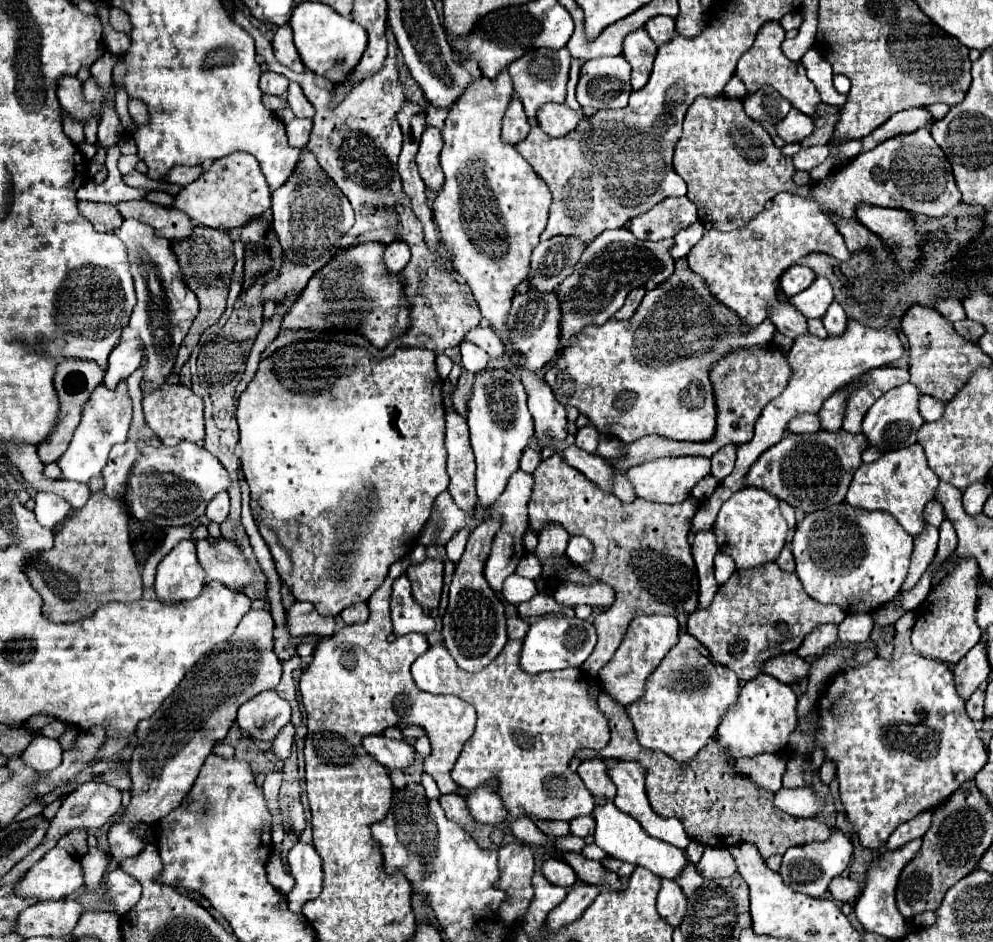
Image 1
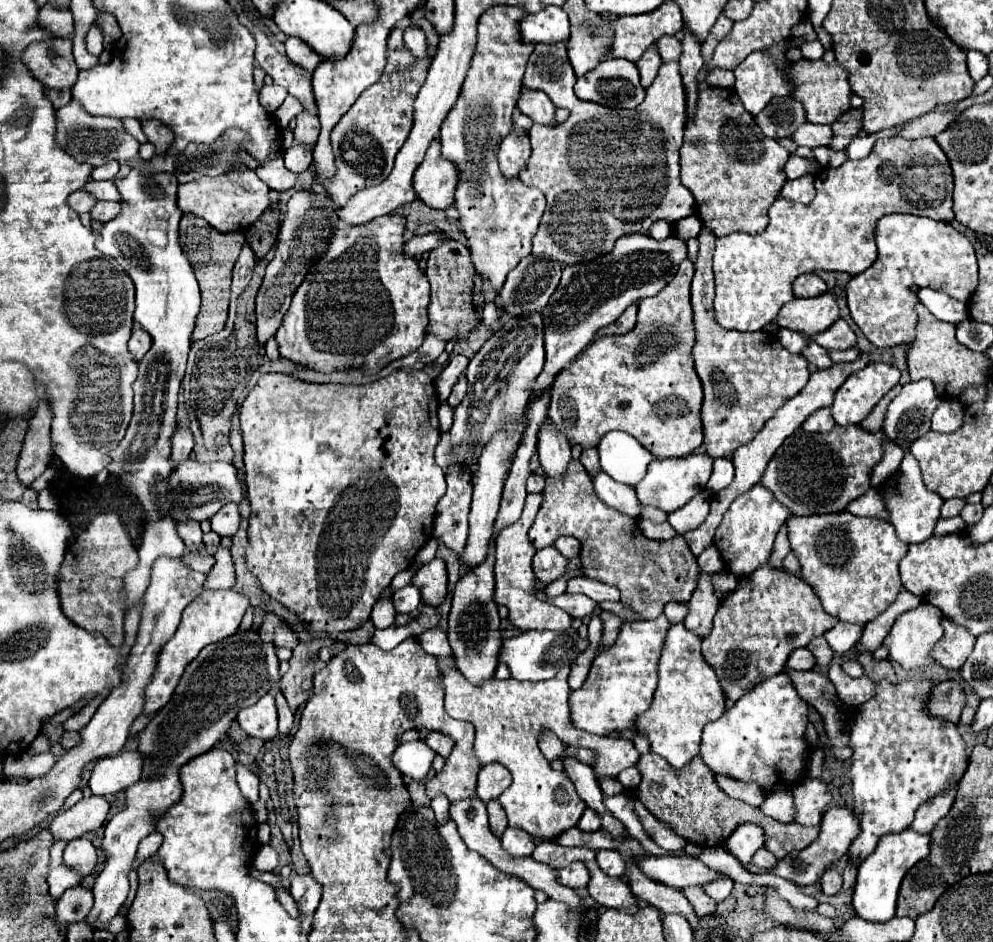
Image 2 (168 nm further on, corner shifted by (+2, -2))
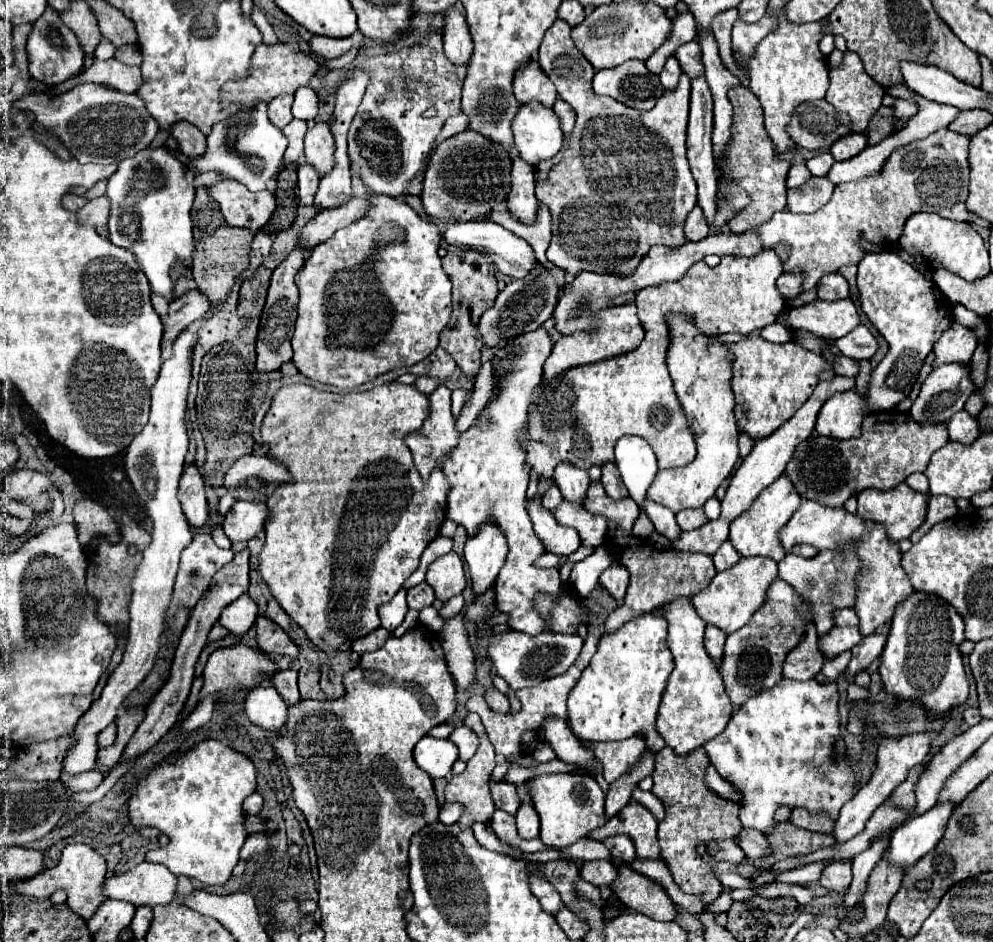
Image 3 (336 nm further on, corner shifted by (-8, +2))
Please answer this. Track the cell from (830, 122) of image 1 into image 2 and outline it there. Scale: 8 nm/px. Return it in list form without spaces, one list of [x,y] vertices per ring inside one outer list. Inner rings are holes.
[[[849,108],[845,114],[841,114],[833,124],[833,138],[831,138],[831,150],[843,150],[851,142],[853,136],[861,132],[861,110]]]

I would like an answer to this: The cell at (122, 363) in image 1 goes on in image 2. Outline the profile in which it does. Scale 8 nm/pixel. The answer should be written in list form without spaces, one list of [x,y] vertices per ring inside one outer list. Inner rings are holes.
[[[135,328],[133,334],[131,334],[131,338],[129,338],[129,342],[127,342],[127,348],[129,348],[131,356],[135,356],[137,360],[141,360],[143,354],[151,348],[151,338],[147,338],[145,330]]]

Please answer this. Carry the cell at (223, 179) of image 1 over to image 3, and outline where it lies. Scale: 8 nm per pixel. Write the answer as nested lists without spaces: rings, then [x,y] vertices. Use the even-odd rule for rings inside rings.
[[[219,180],[207,188],[219,202],[227,224],[247,228],[253,234],[257,234],[269,222],[275,210],[275,196],[269,190],[249,192],[245,186],[233,180]]]

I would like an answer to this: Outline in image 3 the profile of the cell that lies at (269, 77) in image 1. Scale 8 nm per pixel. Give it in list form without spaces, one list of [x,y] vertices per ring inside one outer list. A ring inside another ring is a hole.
[[[281,94],[281,96],[273,98],[269,102],[269,120],[271,120],[271,124],[275,124],[277,128],[287,126],[293,120],[291,104],[293,104],[293,96],[289,96],[289,94]]]

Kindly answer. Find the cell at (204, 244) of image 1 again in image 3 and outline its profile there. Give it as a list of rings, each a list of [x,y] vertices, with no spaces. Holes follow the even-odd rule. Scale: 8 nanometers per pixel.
[[[205,186],[197,188],[197,192],[195,192],[191,218],[193,218],[193,242],[195,242],[191,274],[193,274],[193,280],[197,282],[197,288],[209,296],[213,310],[215,310],[225,302],[237,276],[243,270],[247,270],[253,234],[247,228],[229,226],[221,214],[217,202],[213,202],[213,198],[209,198],[209,190]]]

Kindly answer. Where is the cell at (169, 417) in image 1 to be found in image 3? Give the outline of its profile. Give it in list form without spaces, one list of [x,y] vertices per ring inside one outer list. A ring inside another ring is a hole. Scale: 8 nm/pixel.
[[[191,464],[179,482],[179,500],[183,514],[187,516],[189,524],[201,528],[209,518],[207,512],[207,498],[205,498],[205,484],[195,464]]]

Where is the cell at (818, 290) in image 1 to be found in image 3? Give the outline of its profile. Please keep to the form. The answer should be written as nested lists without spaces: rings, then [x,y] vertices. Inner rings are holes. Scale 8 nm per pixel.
[[[845,298],[845,300],[835,300],[835,302],[815,300],[807,306],[783,312],[777,318],[777,322],[791,328],[813,330],[813,334],[817,336],[837,340],[849,334],[853,328],[857,328],[861,320],[859,320],[855,304],[849,298]]]

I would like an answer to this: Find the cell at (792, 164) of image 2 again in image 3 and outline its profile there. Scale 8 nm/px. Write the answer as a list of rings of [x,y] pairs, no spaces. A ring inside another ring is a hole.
[[[795,164],[795,166],[791,166],[791,170],[787,174],[787,188],[799,188],[809,178],[811,178],[811,172],[807,170],[807,166],[805,164]]]

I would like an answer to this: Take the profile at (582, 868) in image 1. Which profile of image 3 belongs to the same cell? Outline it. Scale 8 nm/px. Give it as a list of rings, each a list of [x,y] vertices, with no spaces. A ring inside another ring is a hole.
[[[627,864],[619,866],[619,876],[611,888],[625,906],[649,918],[675,920],[679,916],[679,910],[667,896],[665,888],[659,882],[635,872]]]

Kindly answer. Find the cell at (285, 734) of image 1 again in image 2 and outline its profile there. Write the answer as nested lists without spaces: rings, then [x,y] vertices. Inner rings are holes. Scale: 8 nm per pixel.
[[[281,692],[275,694],[275,700],[277,700],[277,710],[279,710],[279,734],[285,736],[285,734],[289,734],[289,730],[293,726],[293,712],[289,710]]]

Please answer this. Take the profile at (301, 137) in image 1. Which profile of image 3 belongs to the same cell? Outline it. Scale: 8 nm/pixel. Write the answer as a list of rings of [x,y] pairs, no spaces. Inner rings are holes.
[[[299,164],[299,200],[305,206],[313,206],[313,198],[317,194],[319,176],[313,166]]]

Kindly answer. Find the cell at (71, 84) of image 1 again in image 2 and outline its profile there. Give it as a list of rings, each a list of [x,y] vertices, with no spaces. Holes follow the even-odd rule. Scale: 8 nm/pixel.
[[[49,40],[41,44],[31,44],[23,52],[25,66],[33,72],[33,76],[51,90],[69,90],[77,82],[77,66],[71,54],[71,42]]]

